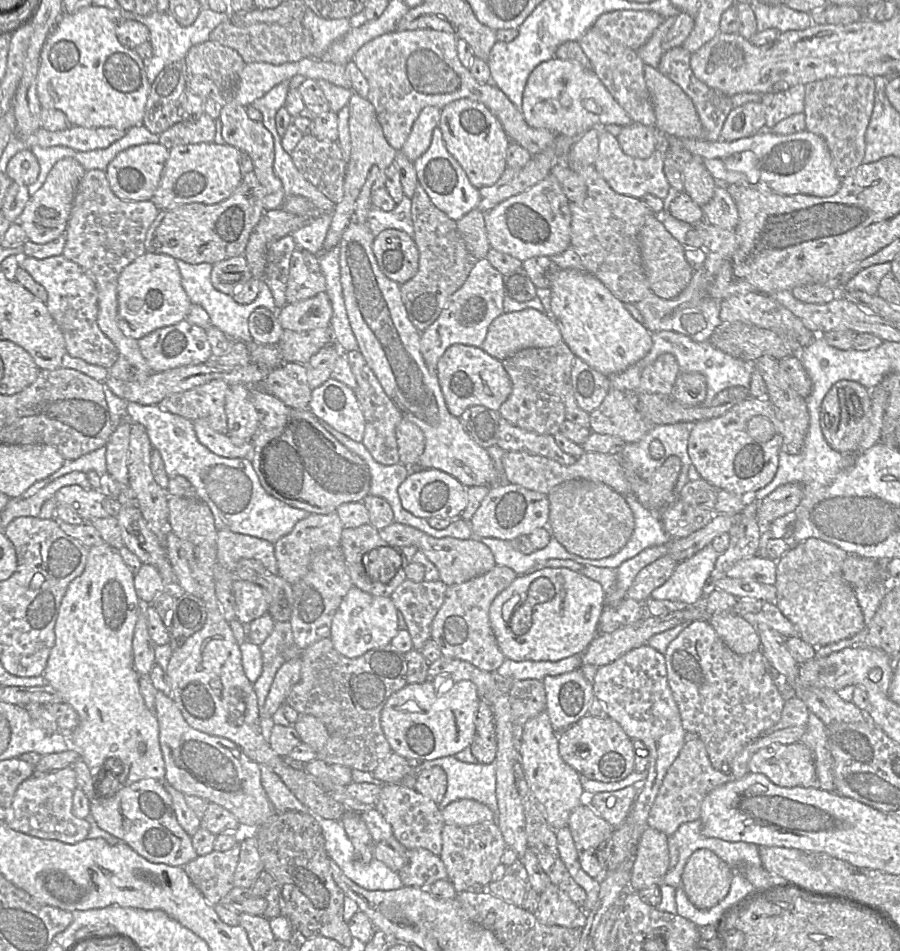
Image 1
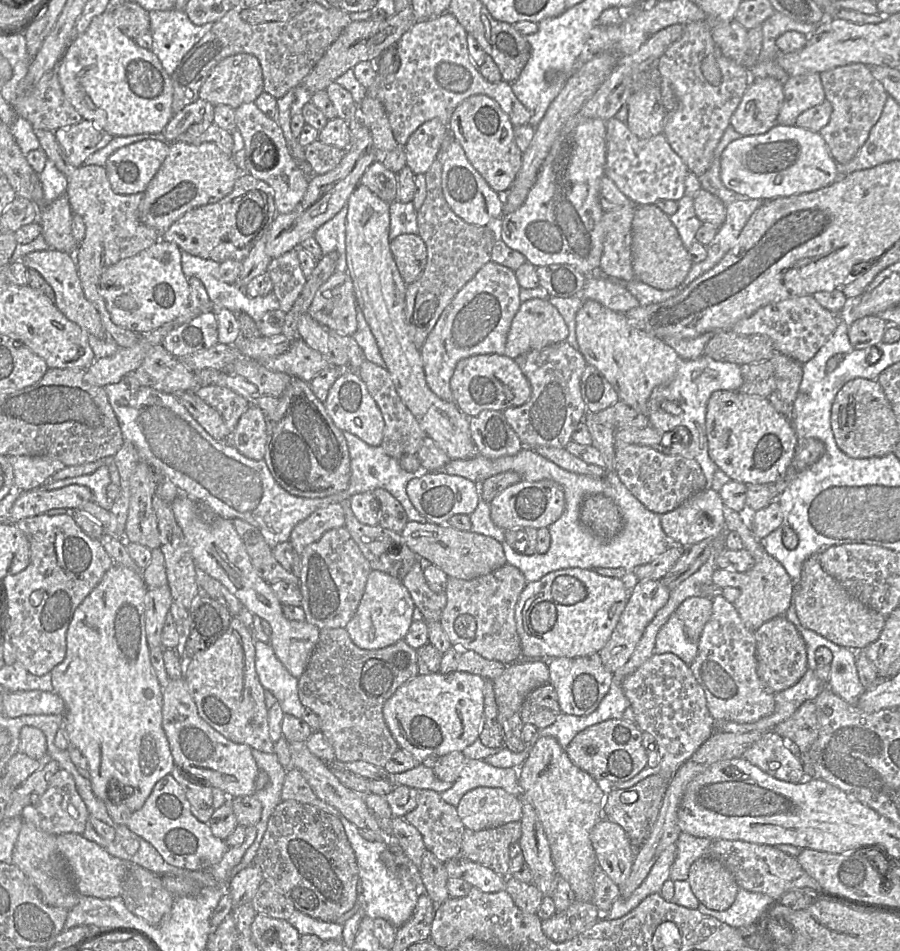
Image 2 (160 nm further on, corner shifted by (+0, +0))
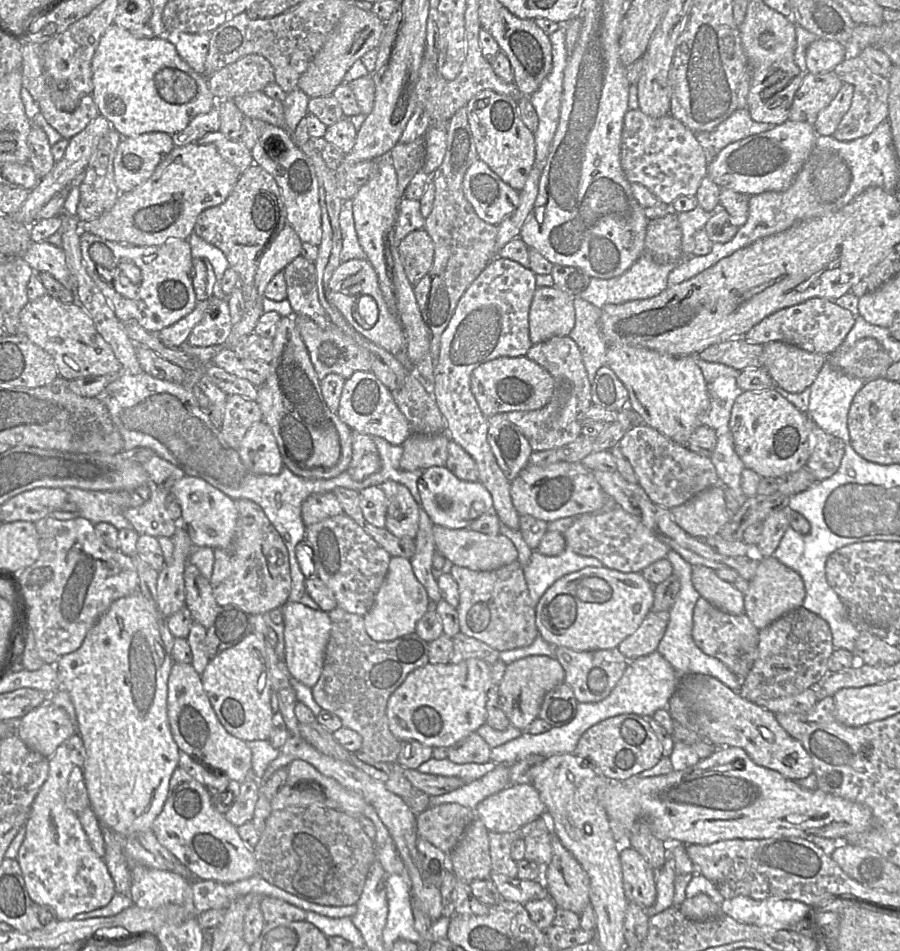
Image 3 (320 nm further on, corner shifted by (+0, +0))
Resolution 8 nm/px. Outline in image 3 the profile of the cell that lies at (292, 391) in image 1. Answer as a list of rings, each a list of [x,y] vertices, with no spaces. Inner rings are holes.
[[[225,347],[212,359],[212,364],[226,372],[250,381],[255,387],[260,387],[267,379],[270,371],[269,363],[250,358],[242,358]]]

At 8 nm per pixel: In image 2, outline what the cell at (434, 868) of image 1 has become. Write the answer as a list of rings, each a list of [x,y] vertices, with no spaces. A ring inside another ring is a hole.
[[[454,858],[444,863],[449,878],[460,878],[485,893],[496,893],[505,889],[506,877],[493,870],[463,858]]]

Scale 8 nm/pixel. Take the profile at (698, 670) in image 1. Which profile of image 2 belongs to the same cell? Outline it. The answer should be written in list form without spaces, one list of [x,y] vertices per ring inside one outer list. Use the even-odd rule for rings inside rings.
[[[720,594],[715,595],[711,601],[712,613],[697,642],[697,655],[689,667],[705,693],[708,710],[716,723],[736,722],[744,724],[757,722],[773,713],[775,699],[774,693],[763,686],[757,673],[754,634],[745,627],[733,603],[727,601]]]

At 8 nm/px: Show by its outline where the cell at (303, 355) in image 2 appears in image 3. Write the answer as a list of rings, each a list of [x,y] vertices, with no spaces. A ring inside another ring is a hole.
[[[294,315],[294,320],[320,380],[328,374],[337,374],[346,380],[354,372],[371,370],[372,364],[369,353],[358,346],[350,336],[346,335],[338,327],[333,325],[333,327],[323,329],[304,315]]]

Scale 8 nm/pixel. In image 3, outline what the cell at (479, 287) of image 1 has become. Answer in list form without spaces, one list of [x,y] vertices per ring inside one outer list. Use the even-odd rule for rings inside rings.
[[[495,257],[480,275],[471,283],[460,298],[455,312],[444,330],[441,340],[438,362],[434,368],[434,381],[432,393],[445,421],[445,432],[450,439],[461,446],[476,462],[479,479],[490,492],[493,499],[493,509],[502,524],[514,529],[519,529],[520,515],[515,509],[511,495],[511,481],[499,467],[488,442],[488,418],[482,413],[472,391],[471,374],[479,365],[499,357],[525,356],[533,346],[529,336],[529,310],[536,290],[536,274],[521,264],[506,259]]]

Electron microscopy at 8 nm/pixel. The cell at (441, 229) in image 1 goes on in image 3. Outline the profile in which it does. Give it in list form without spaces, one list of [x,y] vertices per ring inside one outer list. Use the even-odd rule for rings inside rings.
[[[466,107],[450,119],[446,129],[446,151],[441,165],[431,175],[435,197],[430,215],[425,218],[425,230],[434,243],[434,260],[429,272],[414,286],[414,294],[422,318],[430,334],[430,351],[414,366],[419,378],[432,392],[434,368],[438,362],[441,336],[448,326],[456,306],[471,283],[494,259],[498,226],[483,221],[466,199],[462,181],[468,168],[478,160],[475,140],[468,123]]]

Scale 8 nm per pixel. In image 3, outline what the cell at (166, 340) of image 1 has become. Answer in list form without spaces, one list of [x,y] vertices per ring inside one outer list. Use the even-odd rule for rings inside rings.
[[[211,296],[203,318],[191,330],[186,343],[197,347],[224,344],[232,329],[227,298]]]

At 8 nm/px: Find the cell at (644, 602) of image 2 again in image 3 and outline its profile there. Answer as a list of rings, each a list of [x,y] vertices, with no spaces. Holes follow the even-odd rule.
[[[650,611],[637,630],[625,638],[617,649],[629,661],[657,651],[669,620],[668,611]]]

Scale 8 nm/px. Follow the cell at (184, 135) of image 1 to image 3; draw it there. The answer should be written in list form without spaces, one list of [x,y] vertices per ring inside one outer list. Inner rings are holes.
[[[220,131],[210,132],[196,143],[213,145],[218,153],[240,172],[254,164],[250,151],[239,140],[230,140]]]

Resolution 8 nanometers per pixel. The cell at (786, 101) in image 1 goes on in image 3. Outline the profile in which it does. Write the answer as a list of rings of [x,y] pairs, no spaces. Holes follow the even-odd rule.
[[[806,72],[801,85],[795,93],[789,120],[814,125],[821,110],[835,98],[843,82],[832,72]]]

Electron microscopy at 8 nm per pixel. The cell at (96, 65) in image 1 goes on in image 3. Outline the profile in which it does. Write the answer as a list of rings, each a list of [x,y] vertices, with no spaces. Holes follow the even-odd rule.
[[[112,24],[100,39],[91,63],[91,97],[111,128],[122,137],[148,132],[173,135],[196,116],[216,107],[207,77],[194,71],[164,37],[136,38],[129,30]]]

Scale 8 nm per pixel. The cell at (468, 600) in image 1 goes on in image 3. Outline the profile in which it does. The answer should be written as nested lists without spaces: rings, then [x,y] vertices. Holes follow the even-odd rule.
[[[518,560],[490,571],[474,571],[453,566],[449,573],[457,582],[459,604],[456,607],[460,632],[501,651],[529,646],[538,630],[535,610]]]

